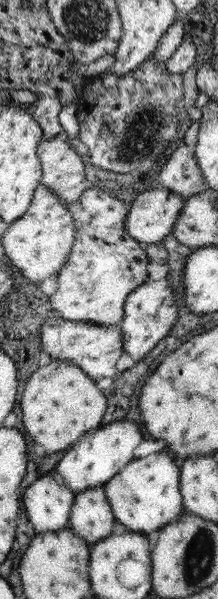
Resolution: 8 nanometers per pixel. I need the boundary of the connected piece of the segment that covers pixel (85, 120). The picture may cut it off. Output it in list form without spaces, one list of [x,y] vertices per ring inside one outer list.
[[[149,54],[145,61],[126,74],[118,76],[113,72],[104,71],[98,76],[86,79],[80,87],[75,104],[79,126],[78,139],[87,146],[86,155],[92,165],[110,173],[141,175],[149,171],[149,167],[156,161],[160,164],[164,155],[169,154],[179,144],[175,136],[179,125],[177,105],[183,95],[181,79],[181,75],[169,73],[165,62],[156,61],[153,54]]]

